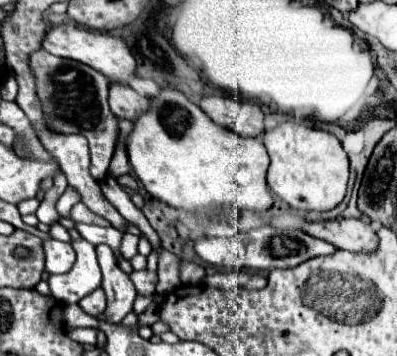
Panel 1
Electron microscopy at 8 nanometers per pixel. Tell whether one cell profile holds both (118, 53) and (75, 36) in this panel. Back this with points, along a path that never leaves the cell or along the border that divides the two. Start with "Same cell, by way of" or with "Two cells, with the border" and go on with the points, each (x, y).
Same cell, by way of (94, 52)

